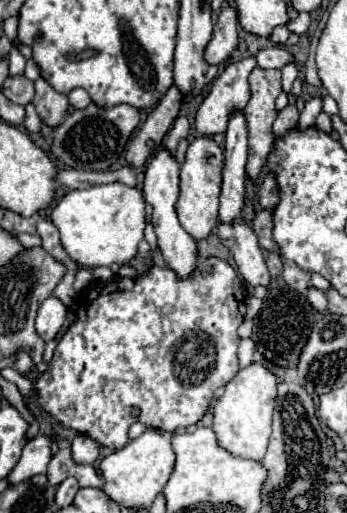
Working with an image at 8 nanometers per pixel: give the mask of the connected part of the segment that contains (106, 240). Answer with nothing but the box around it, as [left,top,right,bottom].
[51,182,145,266]

